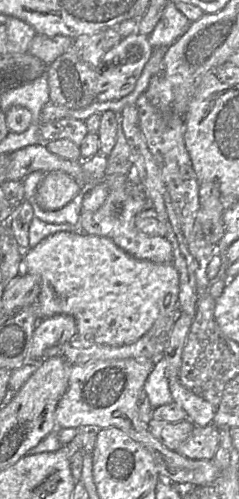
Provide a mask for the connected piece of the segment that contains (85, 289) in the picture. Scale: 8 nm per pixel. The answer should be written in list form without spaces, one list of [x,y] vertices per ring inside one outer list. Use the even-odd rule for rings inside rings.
[[[57,232],[23,254],[22,272],[39,275],[40,320],[58,314],[73,316],[79,340],[120,347],[133,344],[153,324],[179,306],[179,274],[173,263],[155,263],[134,258],[111,239],[80,232]]]

